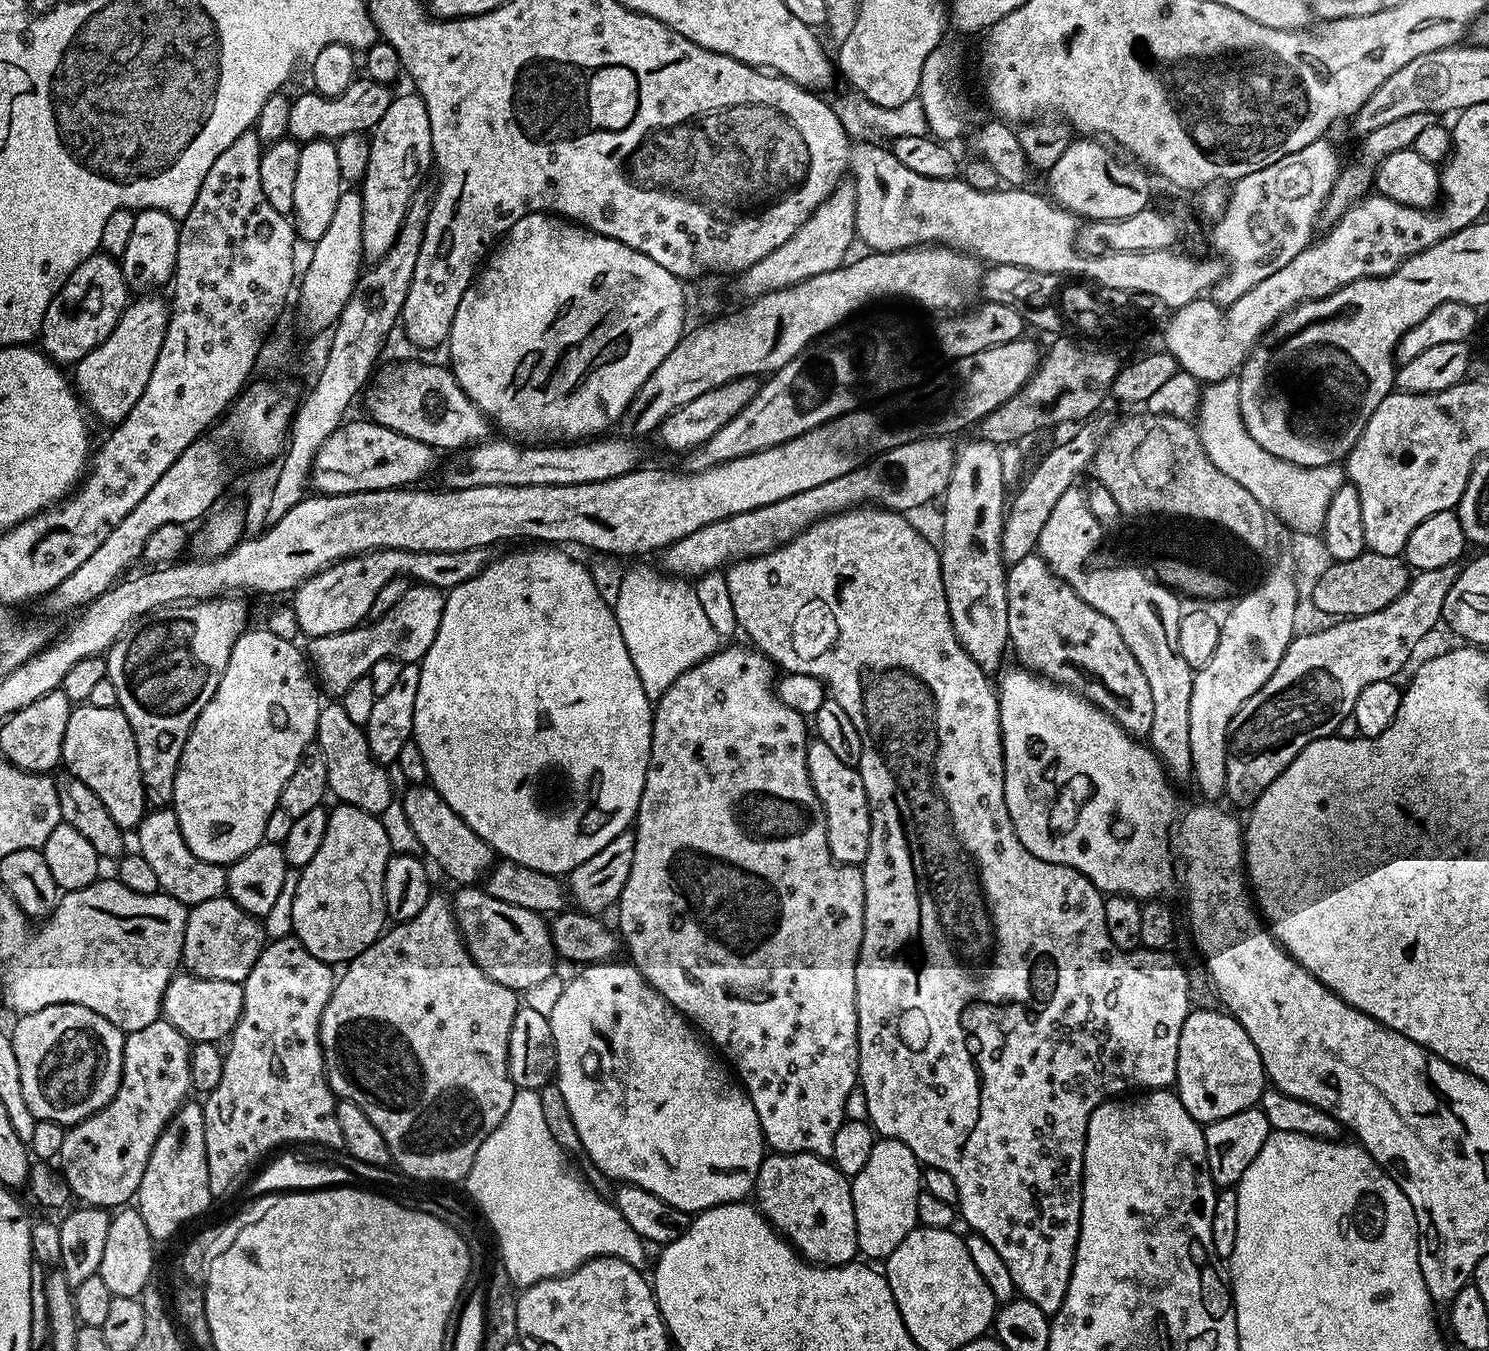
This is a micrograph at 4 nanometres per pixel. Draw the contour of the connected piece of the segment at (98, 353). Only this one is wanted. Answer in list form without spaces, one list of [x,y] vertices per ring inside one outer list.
[[[144,294],[133,299],[125,308],[114,330],[90,354],[86,354],[74,365],[76,380],[74,376],[74,387],[87,411],[93,417],[97,416],[107,426],[120,424],[130,410],[134,410],[134,402],[142,398],[142,390],[146,390],[146,382],[150,382],[150,374],[154,374],[154,362],[158,362],[158,354],[162,351],[162,338],[166,338],[166,326],[168,325],[168,313],[170,304],[160,294]]]

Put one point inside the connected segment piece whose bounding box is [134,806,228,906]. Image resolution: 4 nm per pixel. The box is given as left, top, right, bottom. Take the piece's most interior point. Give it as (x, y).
(181, 874)

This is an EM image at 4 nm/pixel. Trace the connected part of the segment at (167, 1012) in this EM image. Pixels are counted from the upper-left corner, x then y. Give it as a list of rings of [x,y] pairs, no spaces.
[[[177,974],[166,986],[162,1016],[192,1044],[216,1044],[227,1041],[232,1035],[234,1026],[240,1021],[243,1001],[244,990],[238,982]]]

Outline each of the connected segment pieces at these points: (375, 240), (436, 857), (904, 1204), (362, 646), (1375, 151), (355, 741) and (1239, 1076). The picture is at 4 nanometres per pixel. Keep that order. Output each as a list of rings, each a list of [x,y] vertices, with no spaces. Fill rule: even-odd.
[[[415,94],[409,96],[397,95],[393,99],[390,110],[382,114],[382,118],[370,133],[372,145],[370,146],[370,162],[362,181],[362,195],[364,209],[362,210],[362,250],[365,261],[377,262],[394,246],[398,238],[403,219],[406,218],[407,208],[411,204],[412,196],[421,187],[420,179],[427,168],[433,167],[432,139],[430,138],[430,118],[426,114],[426,106],[420,97]]]
[[[431,783],[414,784],[405,789],[402,803],[406,819],[420,843],[421,853],[429,861],[432,859],[450,879],[457,880],[457,885],[472,886],[483,881],[494,864],[492,847],[481,836],[474,834],[474,830],[470,830],[470,826],[466,826],[466,822],[462,822],[462,818],[454,814],[454,810],[450,810],[442,794],[438,794]]]
[[[880,1138],[870,1150],[870,1159],[867,1160],[866,1166],[862,1166],[862,1170],[858,1170],[858,1174],[851,1177],[850,1183],[858,1230],[859,1255],[869,1256],[864,1257],[869,1261],[883,1262],[890,1254],[894,1254],[894,1250],[898,1250],[898,1242],[902,1242],[902,1238],[906,1238],[906,1234],[910,1234],[910,1230],[917,1227],[918,1198],[922,1191],[922,1165],[910,1150],[910,1146],[897,1140]]]
[[[414,584],[402,596],[400,602],[396,606],[392,606],[380,619],[357,625],[355,628],[350,629],[349,632],[313,637],[308,642],[309,646],[308,648],[306,647],[306,652],[321,693],[328,698],[342,698],[346,690],[358,678],[367,675],[369,670],[373,668],[374,663],[381,661],[384,657],[392,657],[401,664],[419,663],[423,660],[434,642],[438,626],[441,625],[444,597],[443,591],[432,585]]]
[[[1419,112],[1418,114],[1406,114],[1406,118],[1398,118],[1394,122],[1388,123],[1387,126],[1378,126],[1378,130],[1367,132],[1359,141],[1360,153],[1356,156],[1357,164],[1345,163],[1337,175],[1337,180],[1334,182],[1328,200],[1324,204],[1323,223],[1326,222],[1325,225],[1328,226],[1335,224],[1337,220],[1342,218],[1342,214],[1351,210],[1353,204],[1369,195],[1373,191],[1376,169],[1380,167],[1381,162],[1390,154],[1412,148],[1416,143],[1418,134],[1422,134],[1422,130],[1426,130],[1426,126],[1433,123],[1433,113]]]
[[[328,702],[321,707],[314,744],[322,750],[326,762],[329,793],[336,795],[339,803],[358,806],[358,810],[366,810],[371,816],[380,816],[394,801],[389,769],[370,754],[367,731],[348,717],[343,703]]]
[[[1193,1007],[1186,1022],[1182,1022],[1182,1034],[1178,1038],[1178,1070],[1174,1085],[1174,1091],[1188,1113],[1202,1126],[1213,1124],[1222,1118],[1230,1118],[1230,1114],[1259,1105],[1265,1087],[1262,1058],[1258,1050],[1254,1050],[1254,1042],[1250,1042],[1250,1034],[1246,1034],[1242,1025],[1223,1010],[1215,1012],[1212,1008]]]

